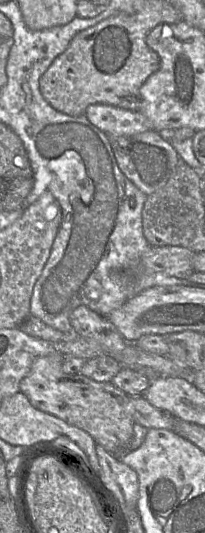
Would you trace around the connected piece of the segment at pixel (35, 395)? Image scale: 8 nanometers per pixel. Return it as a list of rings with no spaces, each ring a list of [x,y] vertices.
[[[59,352],[36,358],[19,384],[20,392],[36,409],[88,432],[96,444],[119,456],[127,450],[133,437],[131,396],[112,382],[98,382],[81,373],[65,373],[62,369],[64,359],[65,356]]]

